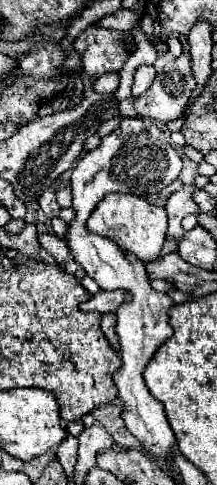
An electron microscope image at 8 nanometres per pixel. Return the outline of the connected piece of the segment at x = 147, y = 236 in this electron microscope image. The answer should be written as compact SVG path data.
M110 193L106 195L94 209L88 219L88 229L96 231L126 251L132 251L140 261L150 263L158 257L168 229L168 217L164 207L156 207L148 203L144 197L138 195L124 195L124 193Z

